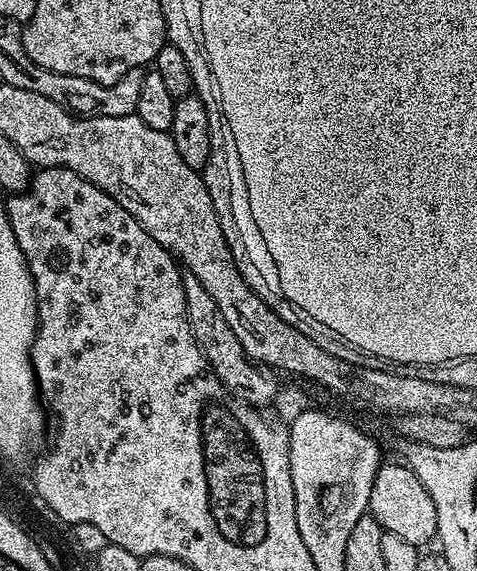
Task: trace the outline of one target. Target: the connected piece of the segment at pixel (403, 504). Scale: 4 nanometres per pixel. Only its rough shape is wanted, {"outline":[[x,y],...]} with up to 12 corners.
{"outline":[[405,463],[372,482],[369,515],[383,532],[425,546],[436,502]]}

